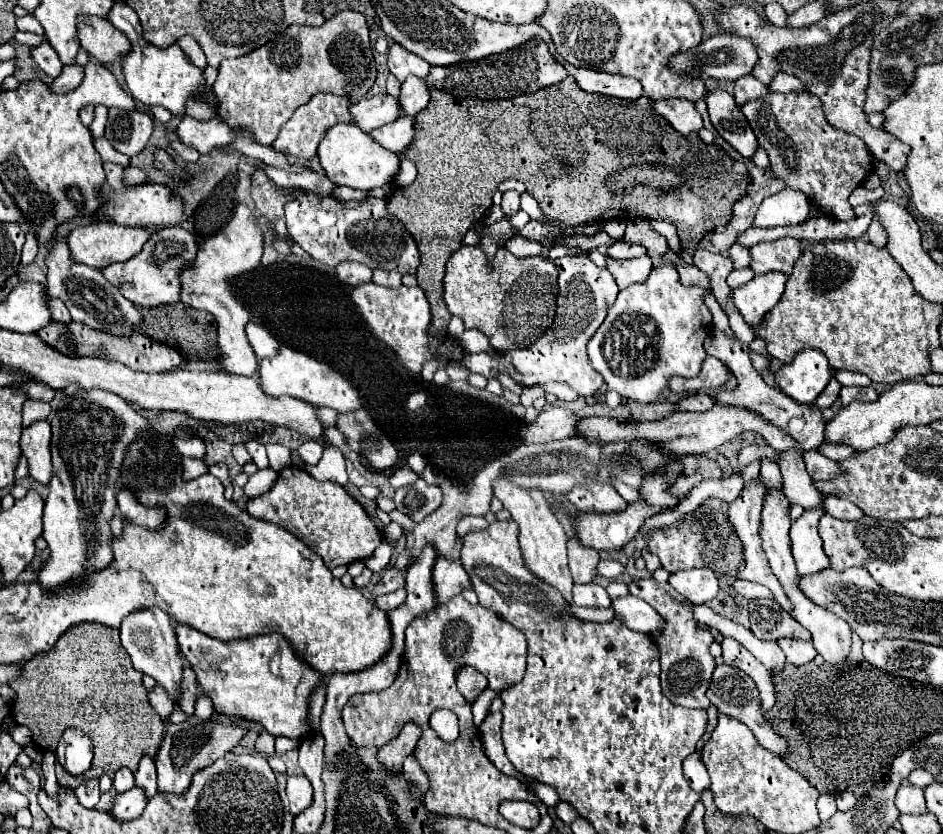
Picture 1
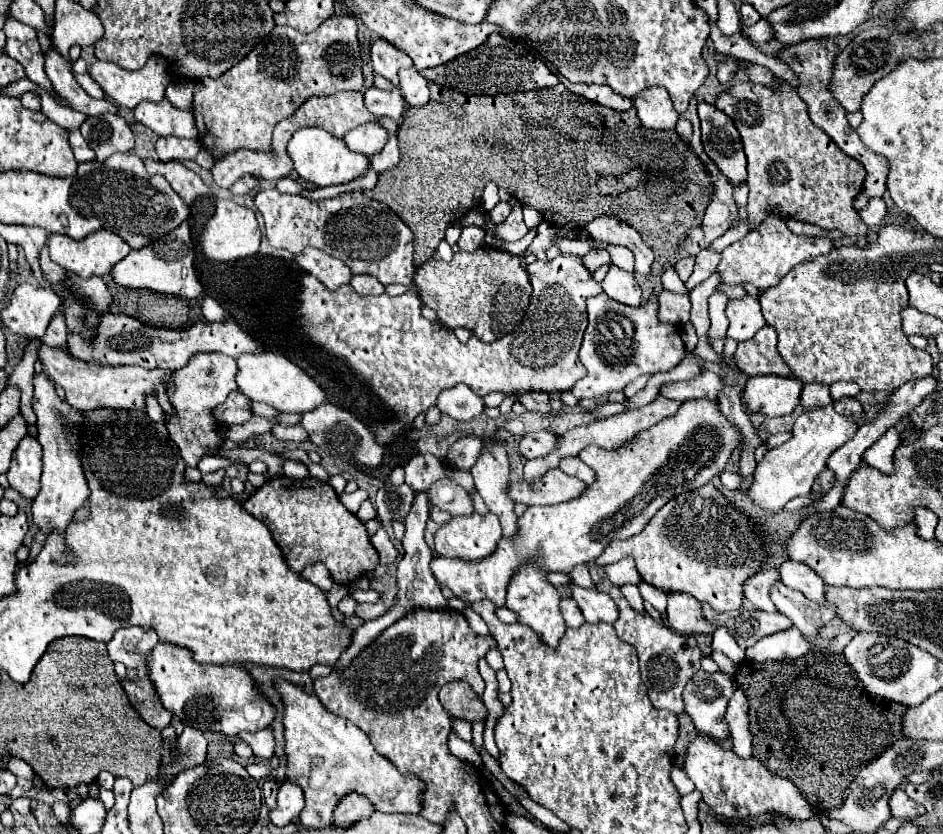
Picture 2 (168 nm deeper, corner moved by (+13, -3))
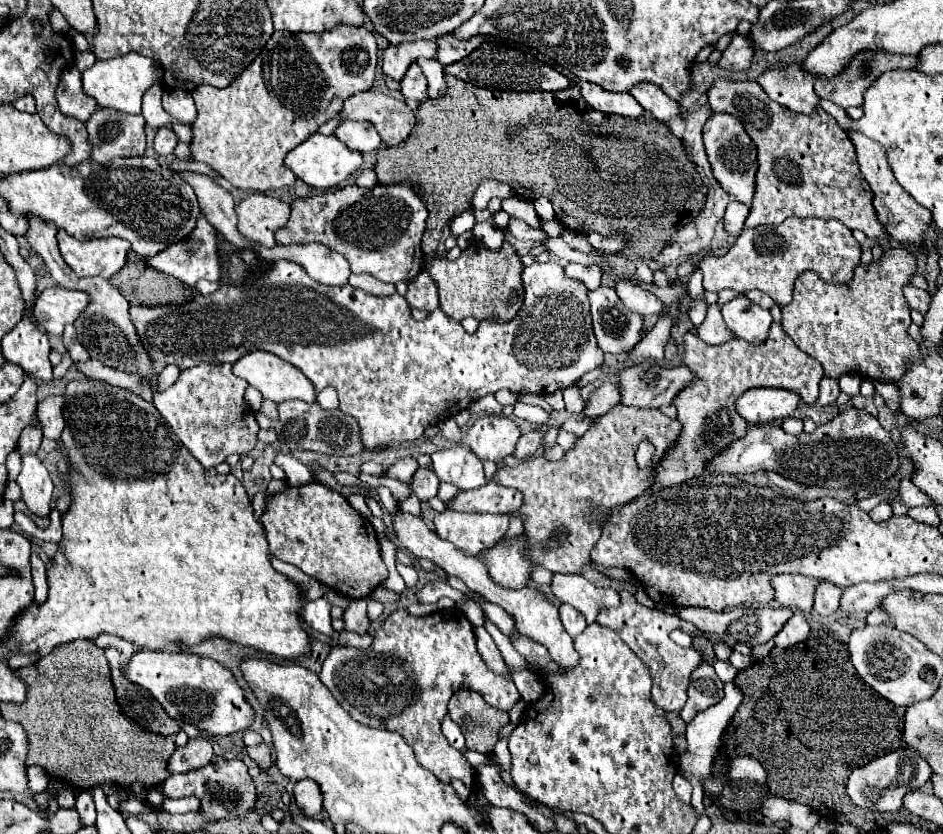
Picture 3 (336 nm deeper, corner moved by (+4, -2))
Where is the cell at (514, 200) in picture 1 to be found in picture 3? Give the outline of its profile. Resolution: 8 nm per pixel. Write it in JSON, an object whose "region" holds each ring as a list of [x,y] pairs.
{"region":[[[511,219],[509,227],[507,227],[517,239],[523,239],[523,241],[531,241],[535,237],[535,231],[533,227],[529,227],[525,221],[519,221],[519,219]]]}

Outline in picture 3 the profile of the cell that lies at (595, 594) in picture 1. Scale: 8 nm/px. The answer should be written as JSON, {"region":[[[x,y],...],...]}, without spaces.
{"region":[[[561,605],[561,607],[559,607],[559,615],[561,615],[561,621],[563,621],[563,625],[565,625],[565,631],[567,631],[571,637],[577,637],[581,631],[585,631],[585,627],[587,627],[585,617],[583,617],[581,611],[577,611],[575,607]]]}

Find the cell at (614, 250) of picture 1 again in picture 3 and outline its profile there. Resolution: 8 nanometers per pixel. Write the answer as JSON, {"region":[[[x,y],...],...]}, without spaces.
{"region":[[[567,263],[565,265],[565,275],[585,283],[585,287],[589,291],[593,291],[593,289],[597,289],[601,285],[601,269],[597,265],[585,267],[585,265],[579,265],[579,263]]]}

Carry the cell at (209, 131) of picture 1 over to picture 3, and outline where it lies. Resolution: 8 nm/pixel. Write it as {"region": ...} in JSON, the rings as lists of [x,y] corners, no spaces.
{"region":[[[167,127],[157,129],[157,135],[153,139],[153,149],[157,155],[171,155],[175,145],[177,145],[177,135],[171,129]]]}

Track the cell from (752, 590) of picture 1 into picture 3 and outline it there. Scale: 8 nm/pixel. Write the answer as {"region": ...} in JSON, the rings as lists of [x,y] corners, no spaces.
{"region":[[[789,573],[775,575],[771,579],[771,585],[775,589],[775,601],[781,607],[793,607],[793,611],[805,611],[805,613],[809,613],[813,607],[813,593],[817,583],[819,579]]]}

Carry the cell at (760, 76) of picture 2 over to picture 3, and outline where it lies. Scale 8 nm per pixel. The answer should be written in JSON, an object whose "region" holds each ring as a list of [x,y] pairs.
{"region":[[[773,65],[759,77],[759,85],[767,91],[769,99],[787,107],[795,113],[811,115],[819,111],[819,99],[813,91],[813,77],[805,75],[801,67],[791,65]]]}

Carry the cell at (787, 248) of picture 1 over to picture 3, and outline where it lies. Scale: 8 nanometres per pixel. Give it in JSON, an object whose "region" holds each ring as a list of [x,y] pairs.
{"region":[[[785,219],[781,225],[773,227],[755,227],[755,229],[743,229],[743,233],[737,237],[735,245],[721,257],[703,257],[699,261],[699,269],[703,271],[703,287],[707,291],[719,293],[721,289],[737,289],[739,293],[749,291],[749,289],[759,289],[771,295],[781,307],[789,305],[793,299],[793,285],[795,279],[799,279],[805,271],[815,271],[821,281],[825,283],[839,283],[839,285],[849,285],[853,279],[855,267],[859,263],[861,249],[851,231],[841,225],[839,221],[825,221],[825,219]]]}

